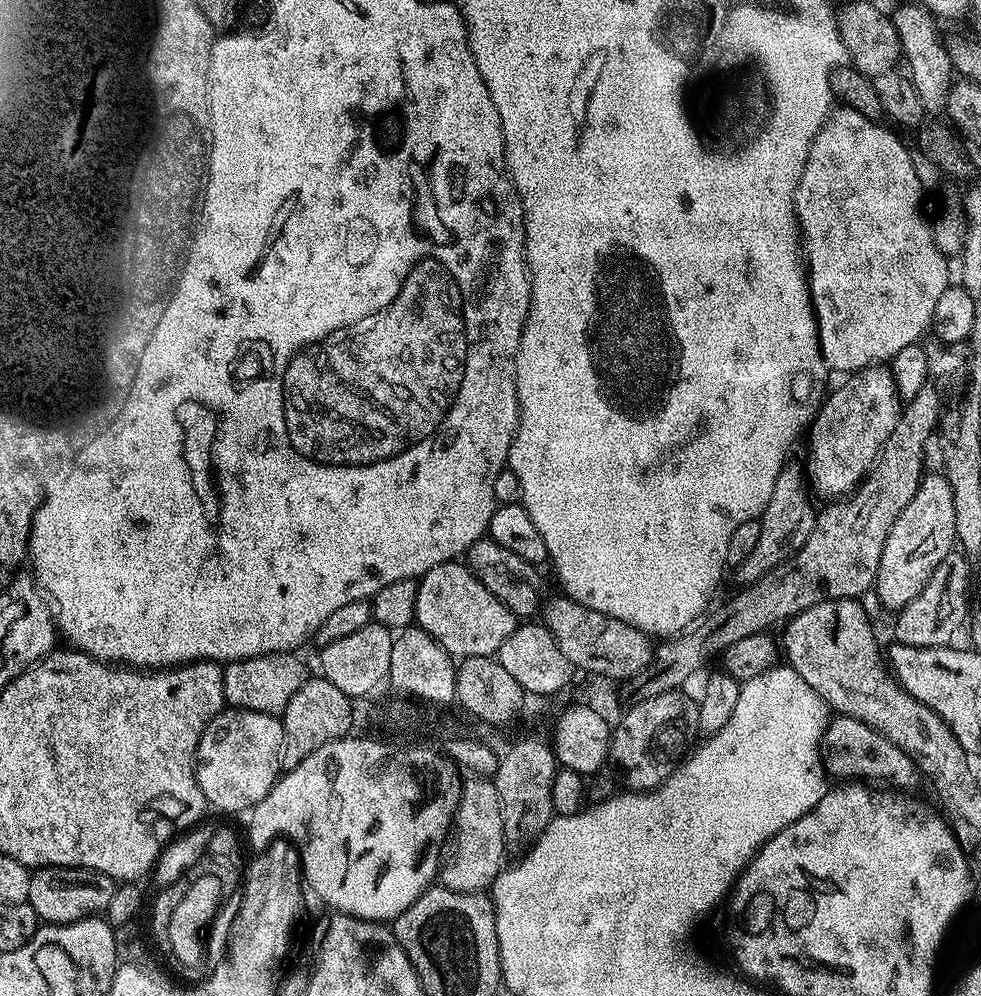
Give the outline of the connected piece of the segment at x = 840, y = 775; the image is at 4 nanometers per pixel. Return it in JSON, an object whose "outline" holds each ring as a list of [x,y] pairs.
{"outline":[[[839,714],[829,719],[824,733],[820,739],[820,760],[824,763],[824,771],[829,777],[833,776],[836,782],[873,782],[872,780],[885,780],[887,787],[892,790],[908,790],[919,780],[922,773],[915,762],[890,738],[878,734],[866,722],[858,718],[850,718]]]}

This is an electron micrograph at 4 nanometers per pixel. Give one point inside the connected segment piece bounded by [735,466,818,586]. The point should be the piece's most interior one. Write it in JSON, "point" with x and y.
{"point":[789,519]}

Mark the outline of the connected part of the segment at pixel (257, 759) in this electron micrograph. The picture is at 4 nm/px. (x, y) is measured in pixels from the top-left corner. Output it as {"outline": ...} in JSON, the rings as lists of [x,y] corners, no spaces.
{"outline":[[[225,710],[214,717],[206,726],[196,747],[196,781],[202,790],[205,801],[220,812],[247,813],[276,784],[281,775],[280,752],[284,748],[284,726],[277,717],[261,712]]]}

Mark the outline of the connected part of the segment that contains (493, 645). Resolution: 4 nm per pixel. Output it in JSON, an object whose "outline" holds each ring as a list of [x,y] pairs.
{"outline":[[[447,560],[445,564],[434,566],[434,570],[419,577],[416,586],[415,623],[422,630],[426,630],[426,634],[434,637],[452,657],[463,658],[474,655],[495,657],[502,642],[506,642],[506,638],[510,638],[510,634],[515,630],[518,620],[505,604],[498,602],[498,598],[494,598],[490,590],[486,590],[486,586],[482,586],[482,582],[478,582],[476,575],[468,569],[467,563]]]}

